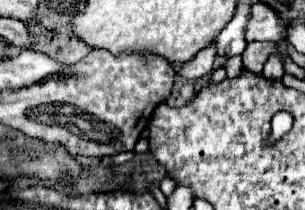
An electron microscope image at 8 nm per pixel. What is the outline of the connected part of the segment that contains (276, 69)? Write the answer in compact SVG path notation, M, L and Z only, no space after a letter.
M275 55L269 57L267 63L265 63L265 67L263 67L263 77L275 81L275 79L279 79L279 77L283 77L283 75L285 75L285 71L283 71L283 63L281 63L281 59L275 57Z

